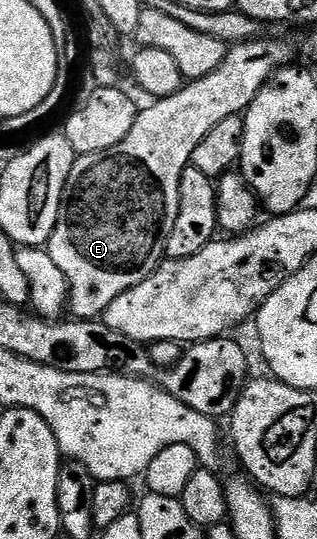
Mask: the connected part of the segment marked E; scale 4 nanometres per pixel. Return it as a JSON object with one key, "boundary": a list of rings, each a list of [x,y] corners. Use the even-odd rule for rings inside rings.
{"boundary":[[[266,37],[233,43],[227,49],[224,64],[220,64],[216,72],[208,72],[208,76],[187,81],[172,96],[151,101],[147,110],[139,109],[132,132],[128,132],[128,136],[124,136],[116,148],[75,157],[72,172],[68,172],[68,180],[64,184],[56,228],[48,243],[52,260],[56,260],[56,268],[64,272],[70,285],[68,310],[75,319],[101,319],[116,296],[135,286],[163,261],[166,241],[172,232],[172,224],[176,224],[180,208],[180,176],[190,165],[196,144],[200,144],[200,140],[204,140],[204,136],[208,136],[208,132],[212,132],[220,120],[228,120],[228,116],[245,115],[252,100],[256,100],[256,92],[260,87],[275,72],[295,61],[294,50],[284,39]]]}

